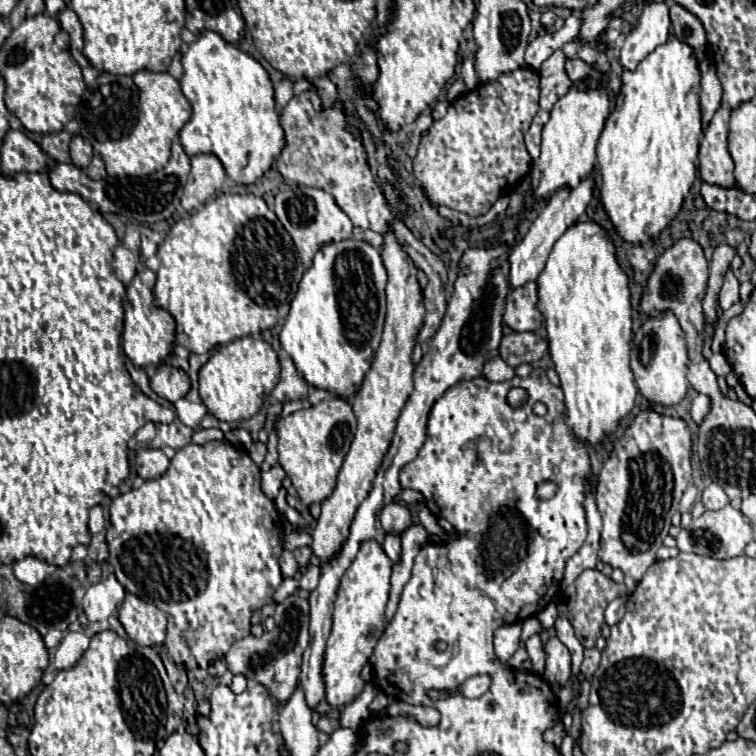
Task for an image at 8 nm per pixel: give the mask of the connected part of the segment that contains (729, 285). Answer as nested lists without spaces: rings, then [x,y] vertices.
[[[729,270],[729,274],[725,274],[725,282],[719,292],[719,304],[723,310],[727,310],[735,302],[739,302],[739,280],[735,278],[733,270]]]

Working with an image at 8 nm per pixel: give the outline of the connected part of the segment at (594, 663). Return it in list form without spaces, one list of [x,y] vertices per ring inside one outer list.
[[[597,648],[585,650],[585,660],[583,660],[583,664],[581,664],[581,674],[583,674],[587,680],[593,678],[593,674],[595,674],[595,670],[597,670],[597,666],[599,666],[599,658],[601,658],[601,654],[599,654]]]

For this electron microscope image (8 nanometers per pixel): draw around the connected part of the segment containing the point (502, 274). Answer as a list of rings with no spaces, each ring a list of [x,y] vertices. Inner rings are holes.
[[[511,196],[509,208],[507,208],[507,218],[503,222],[503,234],[501,234],[501,240],[507,242],[507,244],[503,244],[499,248],[491,248],[491,250],[471,248],[463,254],[463,258],[459,262],[459,278],[455,282],[455,292],[449,300],[445,318],[441,322],[437,334],[431,338],[427,354],[423,356],[423,360],[417,364],[417,368],[413,372],[415,390],[411,392],[409,400],[405,402],[405,406],[399,414],[391,446],[389,446],[389,450],[387,450],[387,454],[385,454],[385,458],[383,458],[383,462],[377,470],[377,476],[373,480],[373,488],[371,488],[369,496],[363,500],[363,504],[357,508],[357,514],[355,514],[353,524],[349,528],[349,536],[343,542],[343,546],[339,548],[339,552],[329,562],[321,564],[319,586],[309,594],[309,604],[311,604],[309,634],[311,634],[311,640],[309,640],[309,646],[303,654],[301,678],[299,678],[301,688],[305,692],[305,698],[307,698],[307,704],[311,708],[315,708],[325,696],[321,664],[323,664],[325,642],[327,642],[329,632],[331,632],[333,602],[335,602],[335,594],[337,594],[337,586],[339,586],[341,576],[345,574],[345,570],[351,566],[353,558],[357,556],[361,542],[375,540],[375,542],[383,544],[385,530],[379,522],[379,512],[385,504],[393,502],[397,496],[403,494],[403,488],[399,484],[399,470],[407,462],[417,458],[417,452],[427,438],[427,418],[429,418],[431,406],[437,402],[437,398],[441,398],[441,394],[445,394],[447,388],[455,386],[457,382],[473,380],[473,378],[481,376],[481,372],[483,372],[481,366],[485,364],[485,354],[493,348],[499,348],[499,340],[503,336],[501,316],[503,316],[503,310],[505,310],[505,298],[509,294],[509,284],[507,284],[509,262],[507,262],[507,256],[509,256],[511,244],[515,240],[515,216],[517,216],[517,212],[523,210],[523,206],[525,206],[523,196]]]

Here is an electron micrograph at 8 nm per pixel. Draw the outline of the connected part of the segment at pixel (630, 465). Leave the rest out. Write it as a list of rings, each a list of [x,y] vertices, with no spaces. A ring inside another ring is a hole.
[[[641,412],[625,430],[625,436],[617,440],[609,460],[605,462],[597,484],[597,508],[603,516],[599,560],[611,568],[619,568],[625,574],[625,586],[633,590],[645,570],[657,560],[655,554],[661,548],[663,536],[671,528],[671,518],[679,510],[679,500],[691,482],[692,440],[689,426],[679,418],[659,416],[657,412]]]

